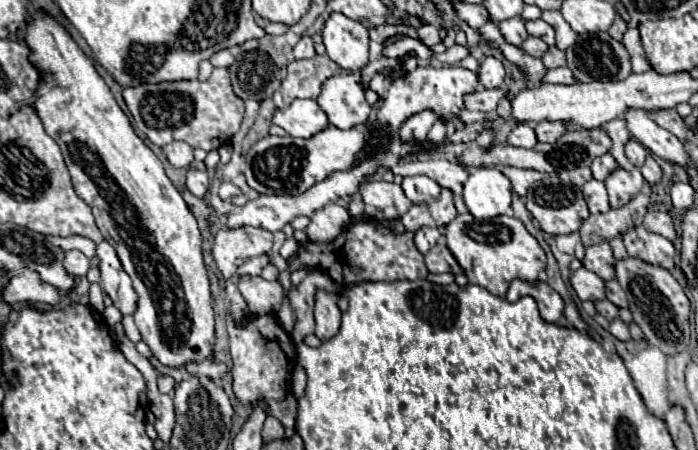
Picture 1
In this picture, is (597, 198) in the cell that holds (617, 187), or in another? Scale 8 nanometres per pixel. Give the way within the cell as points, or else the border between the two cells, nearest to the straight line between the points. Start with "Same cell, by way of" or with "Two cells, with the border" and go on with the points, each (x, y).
Two cells, with the border (605, 181), (607, 193), (609, 194), (609, 203), (611, 209)

